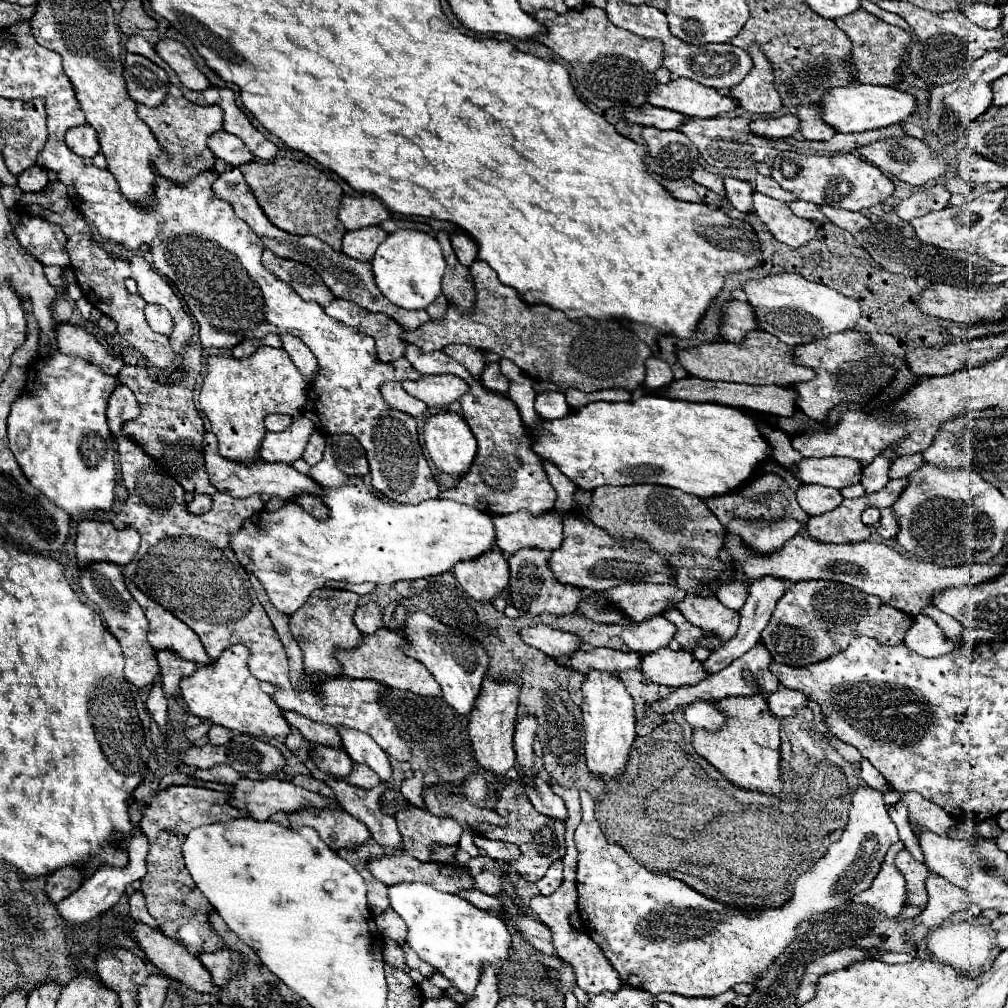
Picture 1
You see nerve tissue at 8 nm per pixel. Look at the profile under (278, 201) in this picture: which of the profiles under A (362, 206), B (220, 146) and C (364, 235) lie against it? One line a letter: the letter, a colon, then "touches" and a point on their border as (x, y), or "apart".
A: touches (338, 215)
B: touches (247, 163)
C: touches (342, 239)

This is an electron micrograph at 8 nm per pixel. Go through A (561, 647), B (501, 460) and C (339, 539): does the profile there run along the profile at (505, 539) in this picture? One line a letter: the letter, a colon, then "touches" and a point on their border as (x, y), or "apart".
A: apart
B: touches (525, 511)
C: touches (495, 529)

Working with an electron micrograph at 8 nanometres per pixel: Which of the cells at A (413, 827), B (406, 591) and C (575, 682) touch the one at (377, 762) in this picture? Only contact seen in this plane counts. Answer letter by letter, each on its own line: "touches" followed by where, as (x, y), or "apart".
A: apart
B: apart
C: apart

